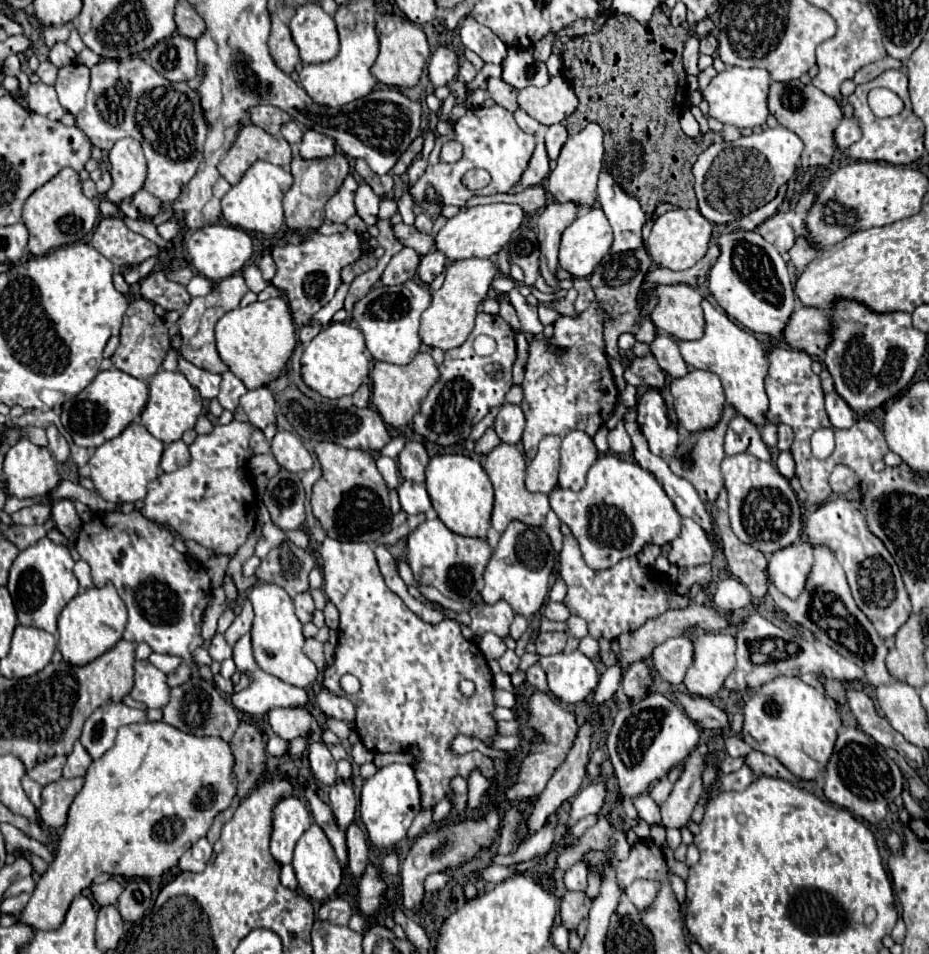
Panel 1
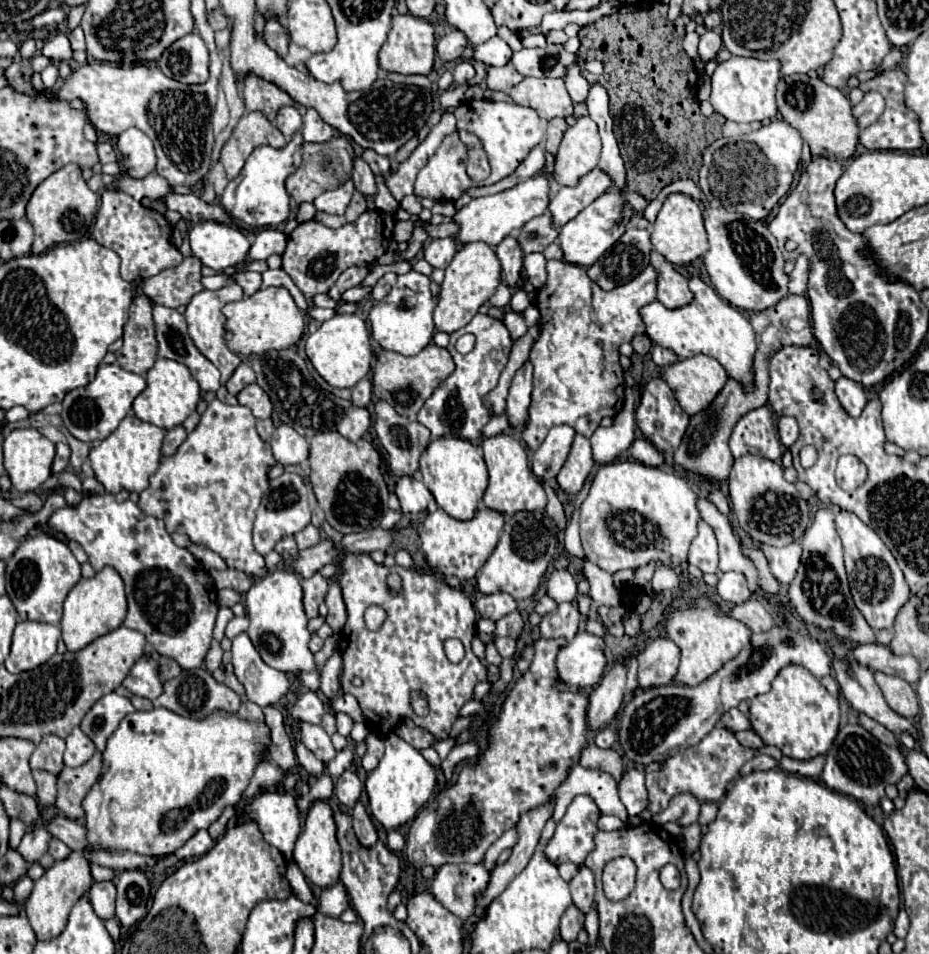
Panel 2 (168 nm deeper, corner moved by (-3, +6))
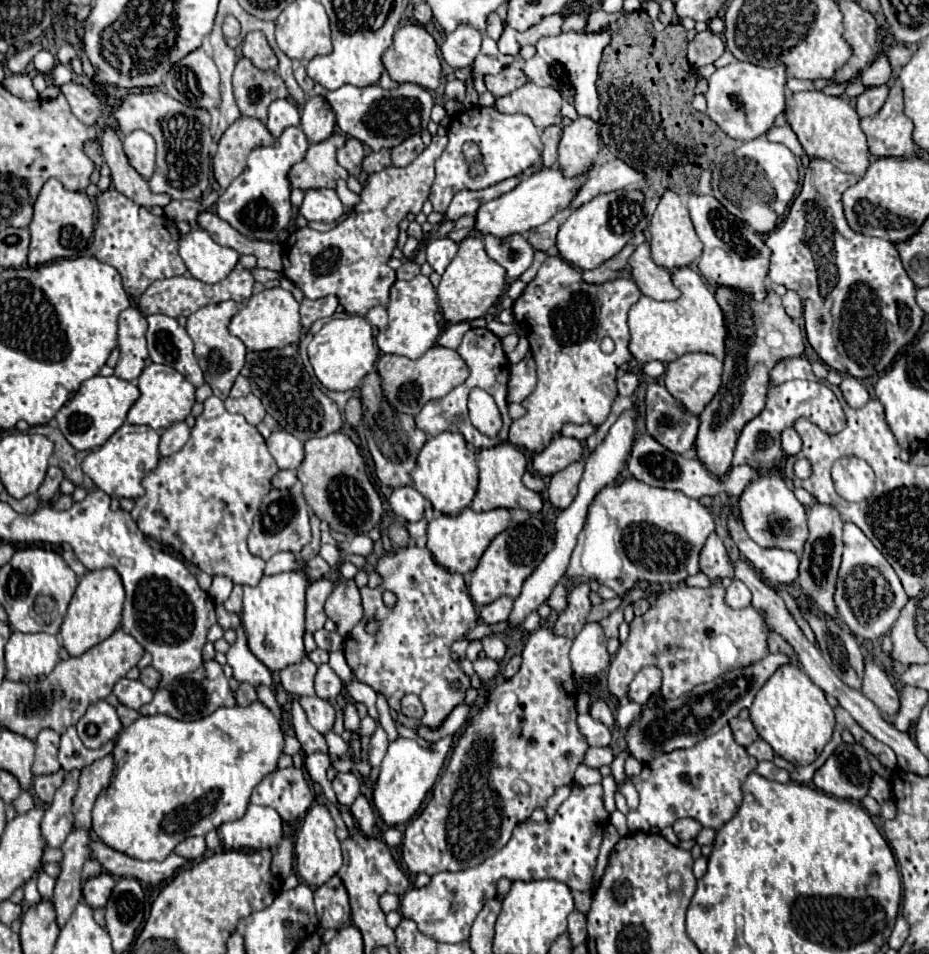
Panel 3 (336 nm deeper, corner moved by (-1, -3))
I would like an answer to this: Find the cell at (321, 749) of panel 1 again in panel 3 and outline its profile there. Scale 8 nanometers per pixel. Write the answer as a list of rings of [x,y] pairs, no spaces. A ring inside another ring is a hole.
[[[298,700],[292,702],[292,726],[294,726],[294,732],[296,732],[298,742],[302,744],[304,754],[312,754],[312,752],[328,754],[328,746],[326,746],[324,734],[320,734],[318,730],[314,730],[308,724],[306,714],[304,714],[304,710],[302,710],[302,706],[300,706]]]

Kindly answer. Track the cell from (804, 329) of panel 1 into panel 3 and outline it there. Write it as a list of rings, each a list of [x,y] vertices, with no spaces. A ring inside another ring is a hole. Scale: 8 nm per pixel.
[[[716,288],[716,300],[726,316],[728,338],[726,338],[726,360],[724,360],[724,376],[718,394],[704,408],[700,418],[700,428],[696,436],[696,458],[714,474],[726,476],[730,472],[732,452],[738,440],[740,430],[752,418],[756,418],[766,404],[768,394],[768,372],[782,358],[800,356],[804,352],[804,336],[802,328],[786,314],[780,296],[772,290],[768,292],[768,302],[752,302],[752,298],[744,298],[744,294],[736,294],[736,290]]]

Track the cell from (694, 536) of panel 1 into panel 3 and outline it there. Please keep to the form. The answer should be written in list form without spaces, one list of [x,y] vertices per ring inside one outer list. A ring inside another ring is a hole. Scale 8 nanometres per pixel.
[[[714,532],[708,536],[700,552],[700,572],[704,572],[710,580],[734,578],[732,566],[728,566],[728,552]]]

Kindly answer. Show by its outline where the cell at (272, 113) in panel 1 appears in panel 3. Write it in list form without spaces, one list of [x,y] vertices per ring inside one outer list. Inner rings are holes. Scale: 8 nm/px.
[[[240,58],[234,70],[234,96],[242,116],[266,122],[268,106],[290,94],[276,72],[262,72],[248,58]]]

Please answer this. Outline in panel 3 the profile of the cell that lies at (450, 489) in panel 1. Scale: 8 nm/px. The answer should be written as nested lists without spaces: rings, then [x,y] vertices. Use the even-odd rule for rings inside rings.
[[[442,432],[430,438],[420,450],[416,468],[412,470],[412,480],[416,490],[420,490],[420,494],[424,494],[424,498],[428,498],[438,512],[446,516],[456,516],[460,514],[460,510],[472,504],[478,490],[476,452],[466,448],[462,434]]]

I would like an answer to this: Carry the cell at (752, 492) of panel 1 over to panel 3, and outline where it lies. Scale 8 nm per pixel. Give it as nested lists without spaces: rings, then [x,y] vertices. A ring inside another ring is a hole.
[[[764,474],[752,480],[744,492],[738,498],[738,510],[740,520],[744,522],[744,528],[748,536],[762,548],[782,548],[792,552],[802,552],[802,546],[808,538],[808,526],[806,526],[806,510],[796,500],[792,490],[786,488],[784,480],[776,474]]]

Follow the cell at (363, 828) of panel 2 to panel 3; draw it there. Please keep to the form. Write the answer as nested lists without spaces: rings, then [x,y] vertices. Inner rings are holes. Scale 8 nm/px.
[[[358,796],[356,802],[350,806],[350,812],[352,812],[354,820],[358,822],[360,830],[370,838],[372,830],[374,830],[374,824],[376,824],[376,814],[374,814],[372,804],[364,796]]]

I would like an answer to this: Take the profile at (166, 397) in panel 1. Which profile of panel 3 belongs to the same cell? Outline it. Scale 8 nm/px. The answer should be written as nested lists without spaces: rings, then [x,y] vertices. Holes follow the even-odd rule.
[[[148,364],[144,372],[138,378],[140,398],[134,402],[134,406],[128,412],[130,424],[146,424],[154,430],[166,430],[176,422],[184,422],[186,416],[190,416],[190,410],[194,406],[194,386],[176,370],[162,364]]]

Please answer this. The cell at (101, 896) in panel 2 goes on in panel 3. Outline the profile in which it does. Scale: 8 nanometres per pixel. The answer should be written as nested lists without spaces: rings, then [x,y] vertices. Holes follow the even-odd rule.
[[[102,872],[100,876],[86,880],[82,886],[82,896],[84,896],[86,904],[90,908],[104,908],[112,894],[114,884],[116,884],[116,880],[108,872]]]

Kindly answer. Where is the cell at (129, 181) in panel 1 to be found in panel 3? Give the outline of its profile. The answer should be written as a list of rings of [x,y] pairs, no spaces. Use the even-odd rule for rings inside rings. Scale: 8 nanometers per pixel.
[[[134,130],[122,142],[132,168],[148,180],[154,174],[154,138],[144,130]]]

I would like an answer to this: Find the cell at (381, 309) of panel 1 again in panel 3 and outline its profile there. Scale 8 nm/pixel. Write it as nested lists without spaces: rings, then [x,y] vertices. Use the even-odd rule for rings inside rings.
[[[418,274],[414,280],[408,280],[408,282],[396,280],[390,290],[388,326],[386,326],[386,330],[378,332],[378,336],[376,336],[376,344],[378,344],[380,352],[418,360],[426,350],[430,350],[436,344],[436,340],[440,336],[436,312],[438,312],[436,292],[426,276]]]

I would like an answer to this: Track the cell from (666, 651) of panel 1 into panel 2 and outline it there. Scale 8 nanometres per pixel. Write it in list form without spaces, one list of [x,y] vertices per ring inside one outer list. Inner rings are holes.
[[[668,639],[650,641],[638,655],[638,685],[642,689],[670,685],[680,663],[680,649]]]

